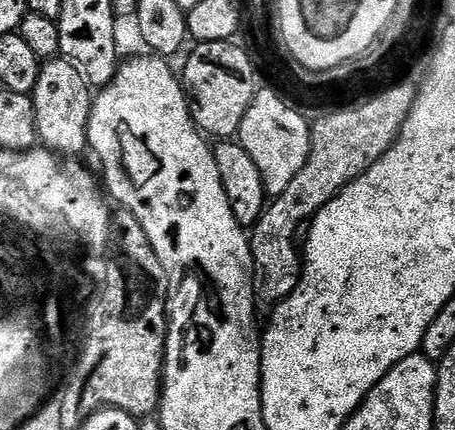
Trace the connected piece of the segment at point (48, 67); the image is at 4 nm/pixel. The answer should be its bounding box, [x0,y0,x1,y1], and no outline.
[31,59,93,157]

